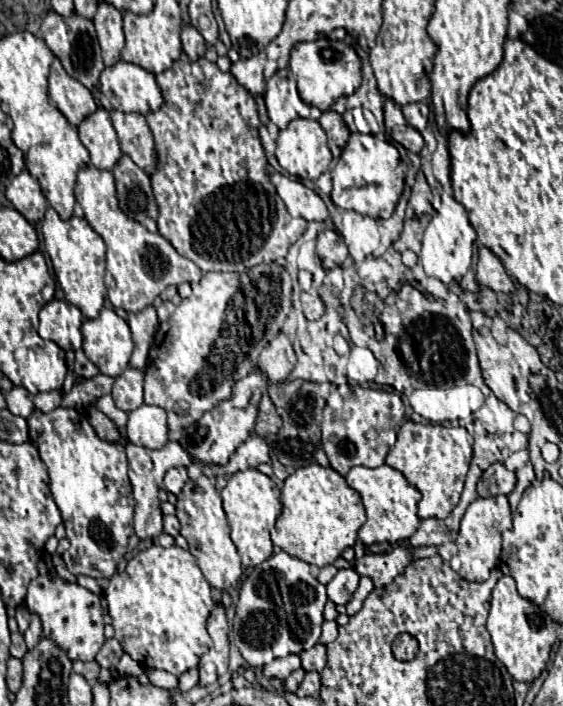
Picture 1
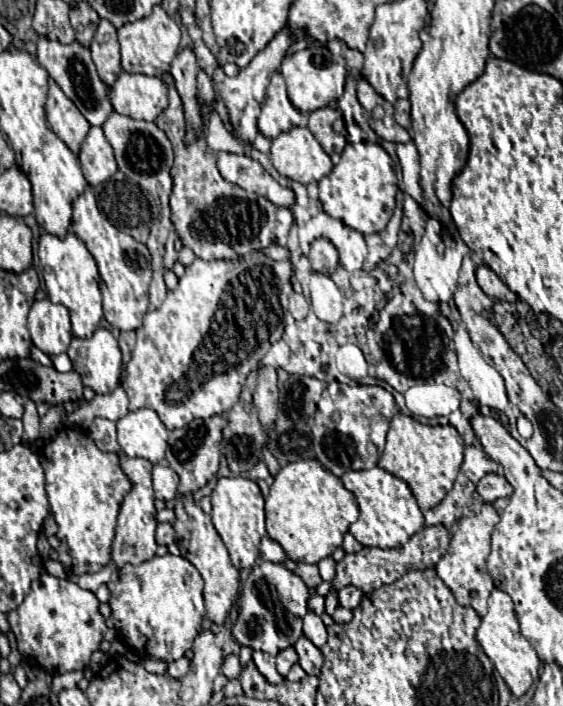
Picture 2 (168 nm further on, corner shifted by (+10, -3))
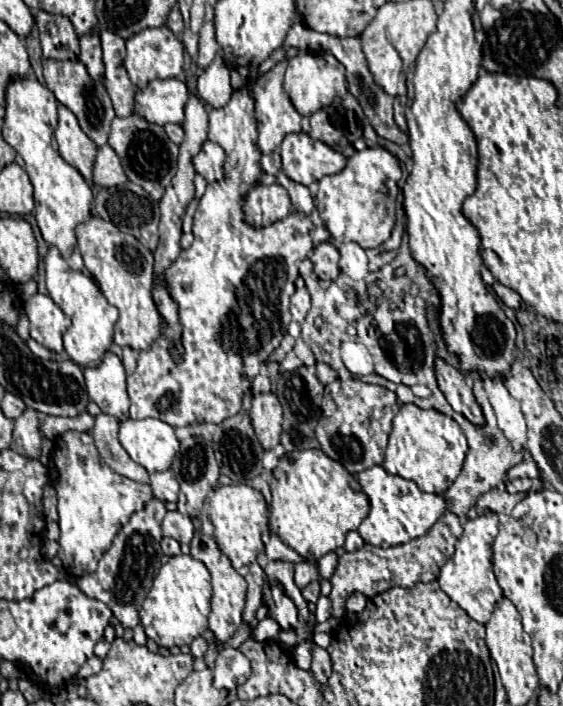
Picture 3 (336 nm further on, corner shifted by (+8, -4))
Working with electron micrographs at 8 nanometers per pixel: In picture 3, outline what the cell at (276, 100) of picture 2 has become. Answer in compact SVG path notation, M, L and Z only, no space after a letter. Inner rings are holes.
M287 60L275 64L267 74L263 74L255 84L253 84L253 98L255 98L255 118L257 118L257 146L261 150L261 154L271 154L281 140L285 138L285 134L291 132L301 132L301 114L295 110L295 106L291 104L289 96L283 90L283 74L285 74L285 64Z

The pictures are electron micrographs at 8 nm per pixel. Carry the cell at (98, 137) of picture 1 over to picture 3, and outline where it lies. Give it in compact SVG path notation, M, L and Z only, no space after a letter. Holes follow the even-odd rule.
M109 144L99 146L95 162L93 162L93 184L109 188L109 186L121 184L123 180L127 180L127 178L123 174L123 168L119 164L115 150Z

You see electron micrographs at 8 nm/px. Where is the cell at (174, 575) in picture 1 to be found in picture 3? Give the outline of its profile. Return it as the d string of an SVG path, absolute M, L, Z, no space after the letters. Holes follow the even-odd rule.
M171 556L153 580L153 586L139 608L139 618L147 638L163 648L191 644L208 628L211 611L211 574L203 562L191 556Z

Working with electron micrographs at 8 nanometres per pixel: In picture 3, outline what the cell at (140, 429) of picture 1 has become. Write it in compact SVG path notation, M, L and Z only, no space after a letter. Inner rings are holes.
M157 418L123 420L119 424L119 442L147 472L167 470L179 450L175 430Z

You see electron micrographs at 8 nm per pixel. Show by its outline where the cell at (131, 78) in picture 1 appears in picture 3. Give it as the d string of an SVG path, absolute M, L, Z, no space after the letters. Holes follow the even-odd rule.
M177 78L153 80L145 90L135 92L135 112L147 122L165 126L183 122L183 106L187 102L187 86Z

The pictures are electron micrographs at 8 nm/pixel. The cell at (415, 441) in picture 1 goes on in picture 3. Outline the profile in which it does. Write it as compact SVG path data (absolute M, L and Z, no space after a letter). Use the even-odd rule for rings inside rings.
M405 404L393 418L383 468L389 474L413 480L423 492L443 494L459 476L467 448L467 440L453 418L437 410L421 410L415 404Z

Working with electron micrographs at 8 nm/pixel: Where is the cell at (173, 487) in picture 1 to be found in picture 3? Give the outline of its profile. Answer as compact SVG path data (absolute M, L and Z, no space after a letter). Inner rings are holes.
M171 470L151 474L151 488L153 488L153 496L159 498L161 502L177 502L179 484Z

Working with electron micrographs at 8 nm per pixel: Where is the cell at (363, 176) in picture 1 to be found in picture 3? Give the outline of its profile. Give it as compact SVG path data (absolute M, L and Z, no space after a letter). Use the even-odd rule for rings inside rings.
M379 146L355 152L339 174L321 178L315 200L319 216L331 236L337 242L357 242L363 248L377 248L383 244L395 224L399 180L401 168L397 158Z

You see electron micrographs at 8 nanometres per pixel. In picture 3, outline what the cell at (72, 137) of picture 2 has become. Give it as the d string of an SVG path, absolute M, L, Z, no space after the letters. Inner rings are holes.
M59 104L59 124L55 130L55 140L63 160L77 168L85 180L91 180L91 164L97 146L81 130L75 114L63 104Z

